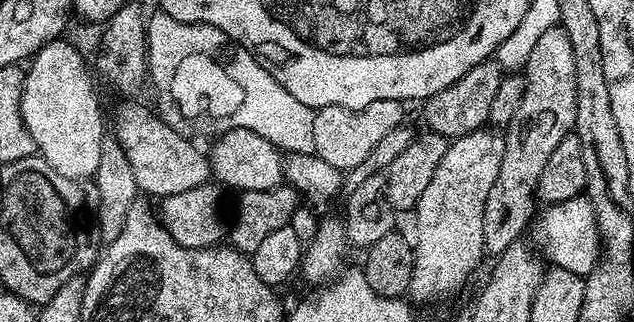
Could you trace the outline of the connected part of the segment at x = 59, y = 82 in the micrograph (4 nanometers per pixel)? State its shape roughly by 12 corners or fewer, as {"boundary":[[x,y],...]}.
{"boundary":[[71,44],[32,56],[21,112],[37,151],[89,181],[107,131]]}

